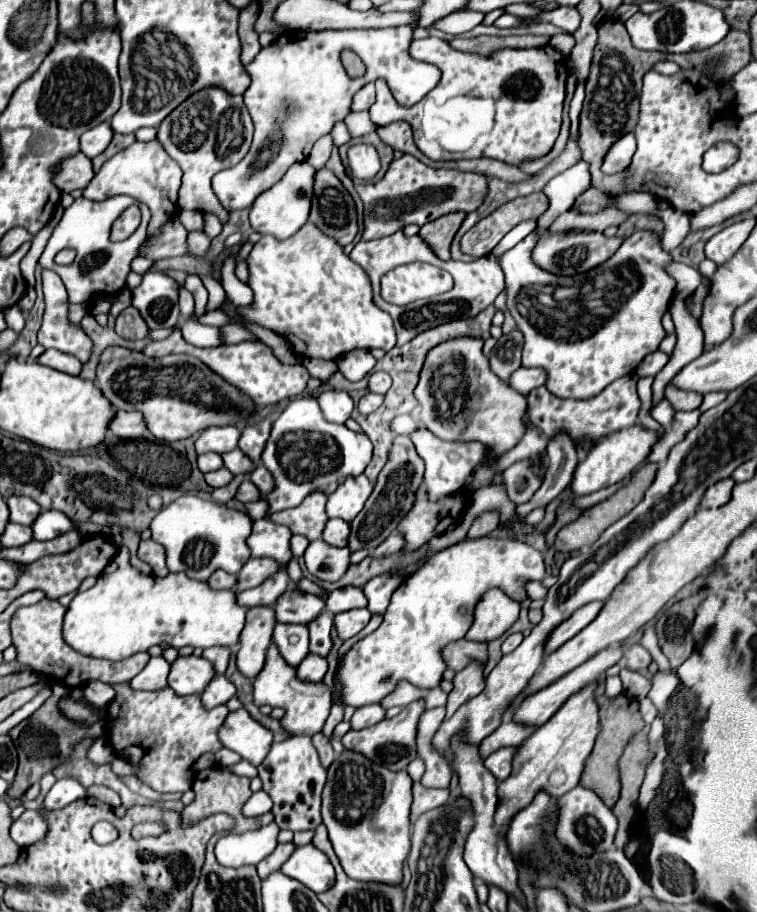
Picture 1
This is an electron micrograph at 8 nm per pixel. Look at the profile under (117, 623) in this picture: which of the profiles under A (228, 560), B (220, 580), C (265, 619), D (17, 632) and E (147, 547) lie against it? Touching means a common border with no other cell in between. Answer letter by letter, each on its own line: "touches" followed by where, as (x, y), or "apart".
A: touches (188, 576)
B: touches (219, 589)
C: touches (241, 629)
D: touches (87, 654)
E: touches (160, 576)

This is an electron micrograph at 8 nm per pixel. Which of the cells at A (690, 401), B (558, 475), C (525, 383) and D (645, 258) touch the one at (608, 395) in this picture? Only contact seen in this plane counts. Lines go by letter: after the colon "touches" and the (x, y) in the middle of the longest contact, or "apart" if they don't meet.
A: apart
B: touches (567, 434)
C: touches (534, 388)
D: touches (586, 398)

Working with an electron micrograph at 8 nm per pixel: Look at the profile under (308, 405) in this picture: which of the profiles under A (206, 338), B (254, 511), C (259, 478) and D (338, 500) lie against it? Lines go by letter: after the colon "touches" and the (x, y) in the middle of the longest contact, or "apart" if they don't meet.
A: apart
B: touches (266, 505)
C: touches (272, 479)
D: touches (343, 481)

